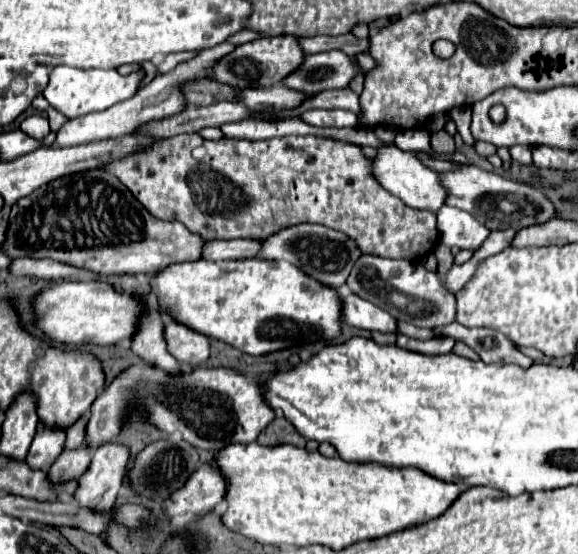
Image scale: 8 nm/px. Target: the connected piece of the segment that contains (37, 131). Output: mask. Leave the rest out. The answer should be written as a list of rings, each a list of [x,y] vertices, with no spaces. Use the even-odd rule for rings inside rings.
[[[33,114],[33,116],[27,116],[23,122],[21,122],[21,130],[33,138],[43,138],[49,134],[49,122],[45,116],[39,116],[39,114]]]

